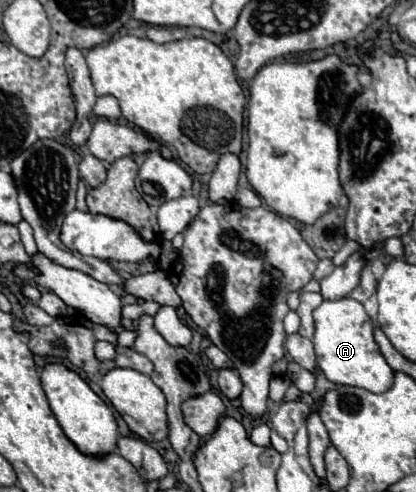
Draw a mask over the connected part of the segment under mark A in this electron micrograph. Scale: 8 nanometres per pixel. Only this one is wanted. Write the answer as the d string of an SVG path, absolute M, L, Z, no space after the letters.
M350 297L338 299L338 301L322 301L318 309L314 309L314 321L316 321L316 333L314 333L314 351L316 351L316 361L322 373L326 375L328 381L336 385L354 385L368 389L372 393L384 393L392 387L394 383L394 371L386 363L384 355L380 353L376 341L374 341L374 321L368 317L364 311L362 303Z

